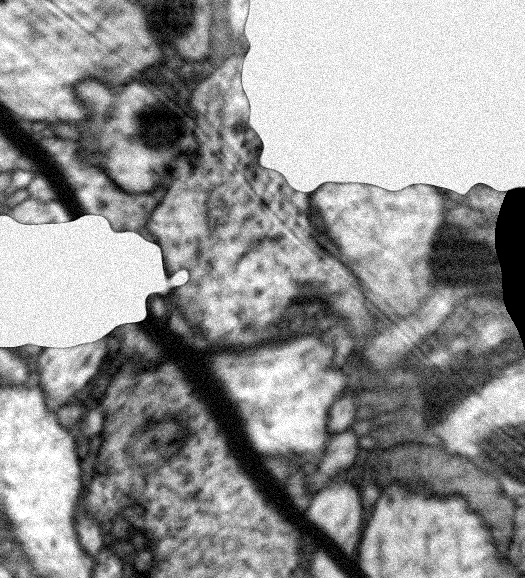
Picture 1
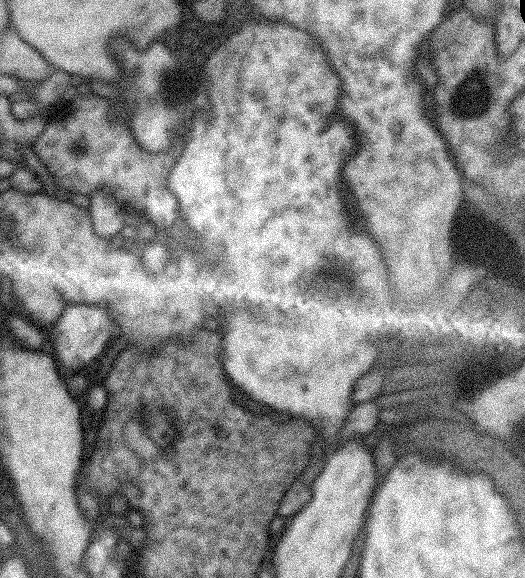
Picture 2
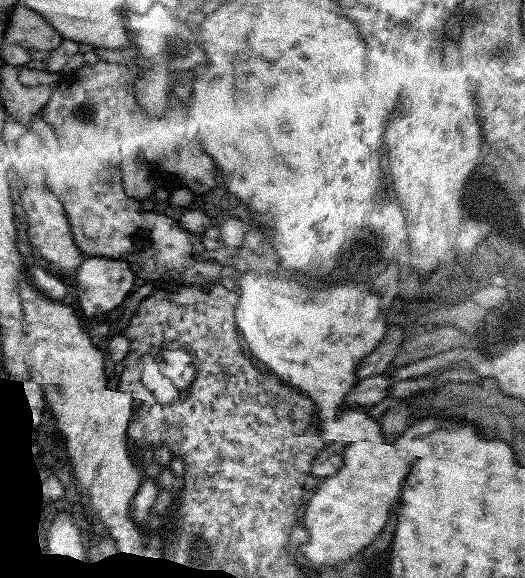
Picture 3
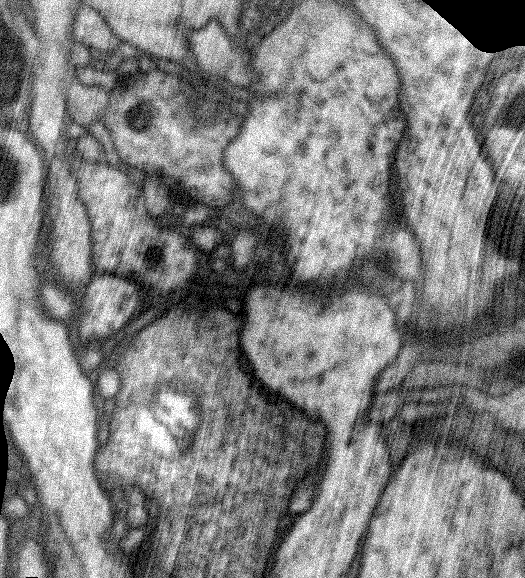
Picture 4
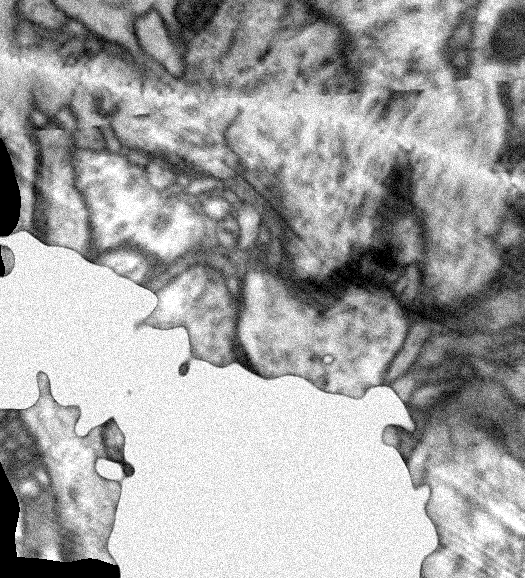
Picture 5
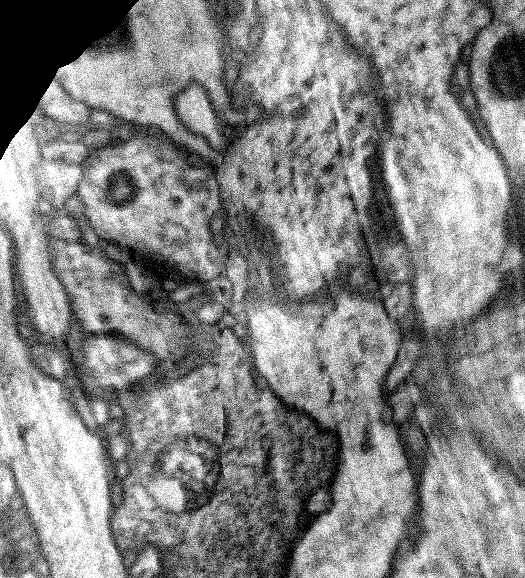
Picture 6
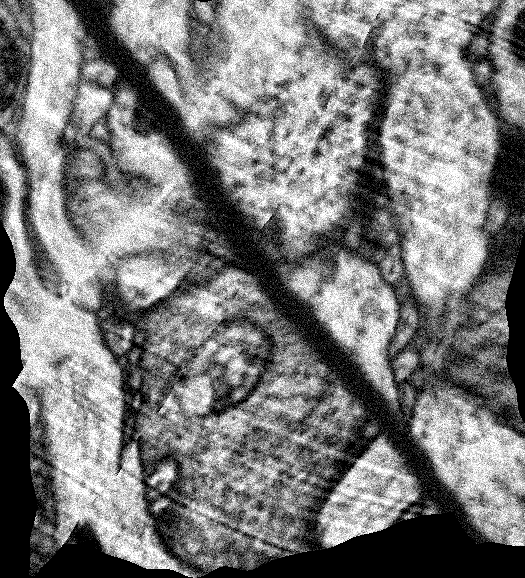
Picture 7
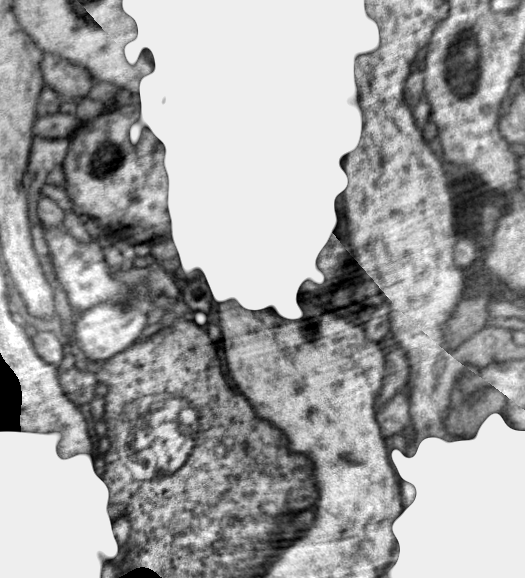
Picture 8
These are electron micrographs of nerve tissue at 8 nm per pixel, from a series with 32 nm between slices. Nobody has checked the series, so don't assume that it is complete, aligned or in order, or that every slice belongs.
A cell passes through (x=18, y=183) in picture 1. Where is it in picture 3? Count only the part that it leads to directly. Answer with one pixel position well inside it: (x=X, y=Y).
(x=13, y=132)

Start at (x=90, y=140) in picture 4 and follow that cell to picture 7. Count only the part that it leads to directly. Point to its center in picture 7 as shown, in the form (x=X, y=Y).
(x=89, y=166)

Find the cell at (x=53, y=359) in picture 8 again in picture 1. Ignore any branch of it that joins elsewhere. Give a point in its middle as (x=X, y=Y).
(x=6, y=367)

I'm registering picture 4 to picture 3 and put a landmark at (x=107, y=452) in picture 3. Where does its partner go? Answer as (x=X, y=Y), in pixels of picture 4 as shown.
(x=73, y=477)

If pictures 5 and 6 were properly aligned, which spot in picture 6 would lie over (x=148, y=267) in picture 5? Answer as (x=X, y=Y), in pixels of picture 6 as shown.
(x=148, y=364)

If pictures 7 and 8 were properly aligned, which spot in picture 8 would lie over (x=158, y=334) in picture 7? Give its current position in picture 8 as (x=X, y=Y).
(x=122, y=383)

